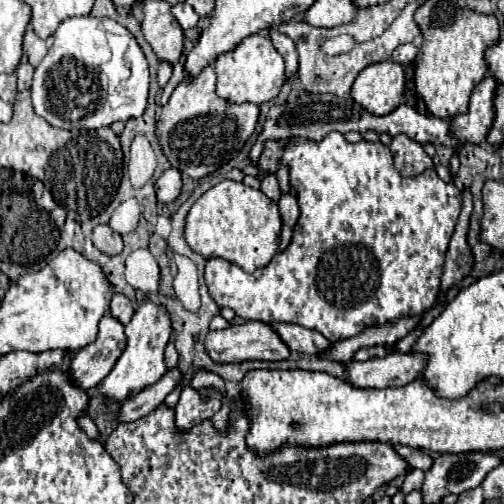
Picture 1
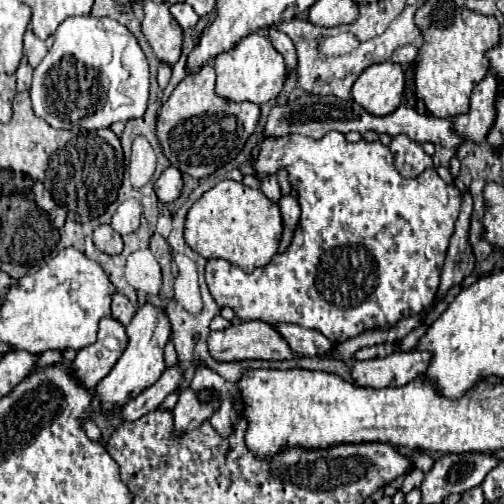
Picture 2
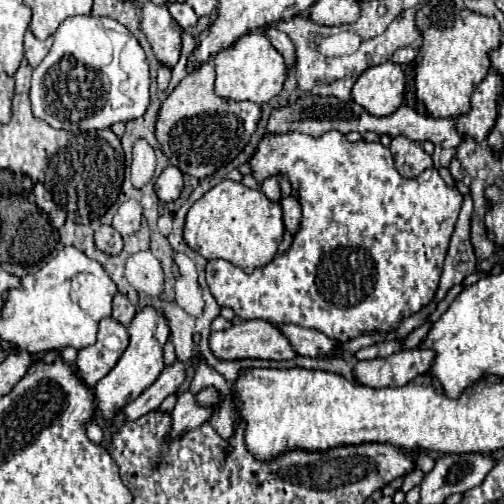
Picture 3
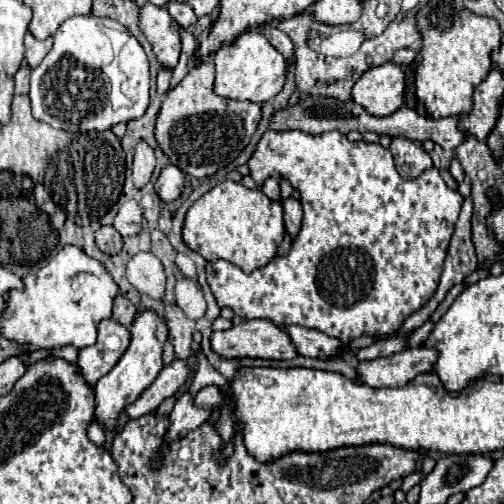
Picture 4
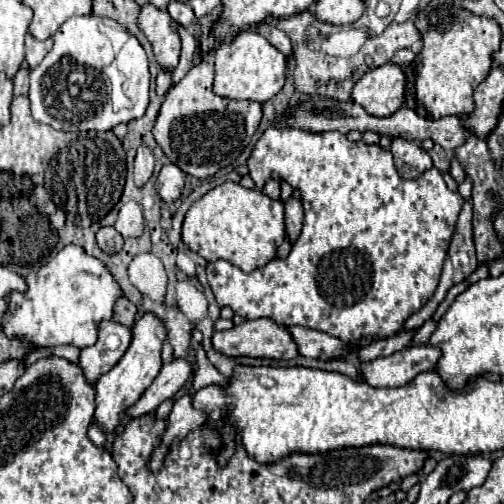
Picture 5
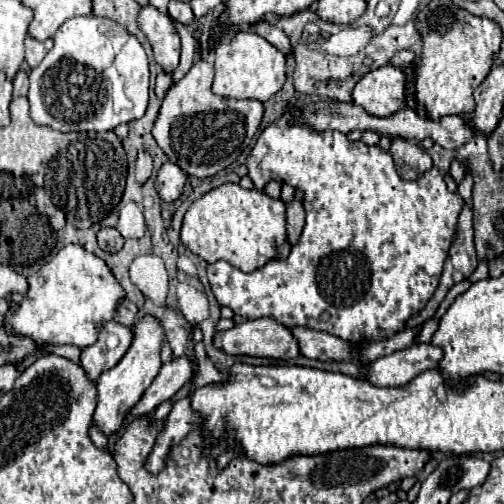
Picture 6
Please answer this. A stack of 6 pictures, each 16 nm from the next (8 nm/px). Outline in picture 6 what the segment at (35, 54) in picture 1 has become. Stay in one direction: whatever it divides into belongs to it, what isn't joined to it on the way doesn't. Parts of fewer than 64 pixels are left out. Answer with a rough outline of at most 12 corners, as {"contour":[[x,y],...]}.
{"contour":[[26,36],[26,62],[36,68],[48,50],[44,42]]}

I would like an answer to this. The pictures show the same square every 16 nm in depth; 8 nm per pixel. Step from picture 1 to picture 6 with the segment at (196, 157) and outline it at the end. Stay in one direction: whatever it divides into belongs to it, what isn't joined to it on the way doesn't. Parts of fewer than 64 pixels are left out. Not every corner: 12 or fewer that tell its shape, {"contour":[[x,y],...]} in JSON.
{"contour":[[200,58],[168,88],[152,136],[208,178],[250,146],[260,100],[212,94]]}

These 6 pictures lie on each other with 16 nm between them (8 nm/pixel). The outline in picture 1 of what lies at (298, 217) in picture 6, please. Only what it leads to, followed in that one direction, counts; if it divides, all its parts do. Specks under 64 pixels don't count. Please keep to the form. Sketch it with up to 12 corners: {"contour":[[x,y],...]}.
{"contour":[[292,194],[280,198],[284,224],[294,228],[300,208]]}

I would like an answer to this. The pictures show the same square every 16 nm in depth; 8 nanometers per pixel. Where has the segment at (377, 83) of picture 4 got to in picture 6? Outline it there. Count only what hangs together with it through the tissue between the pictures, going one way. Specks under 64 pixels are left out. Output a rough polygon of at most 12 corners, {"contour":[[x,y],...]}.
{"contour":[[386,64],[368,72],[352,100],[370,116],[404,108],[404,74]]}

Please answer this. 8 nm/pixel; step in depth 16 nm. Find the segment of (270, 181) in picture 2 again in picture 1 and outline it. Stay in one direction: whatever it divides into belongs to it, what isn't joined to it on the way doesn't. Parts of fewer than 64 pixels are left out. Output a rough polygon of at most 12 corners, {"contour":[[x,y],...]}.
{"contour":[[274,174],[262,178],[260,188],[272,202],[280,200]]}

